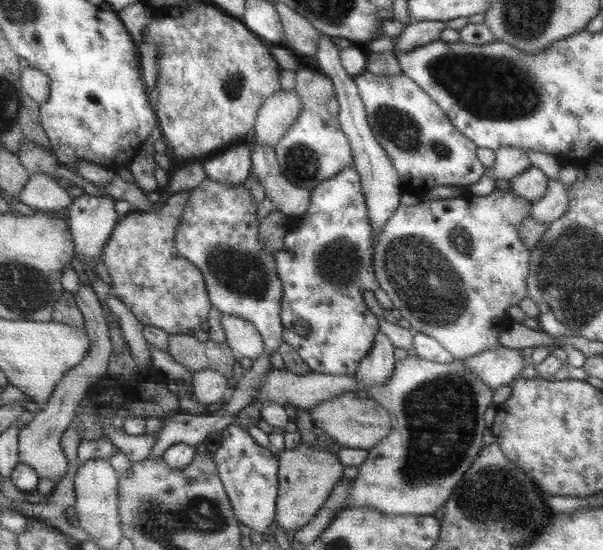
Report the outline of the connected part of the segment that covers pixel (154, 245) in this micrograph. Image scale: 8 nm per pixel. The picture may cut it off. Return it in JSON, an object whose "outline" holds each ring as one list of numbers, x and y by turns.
{"outline":[[186,190,173,193,152,213,135,211,121,216,102,250,112,290,144,325,156,326,170,335,198,329,213,307,203,273,179,254,175,244,180,215,191,193]]}

